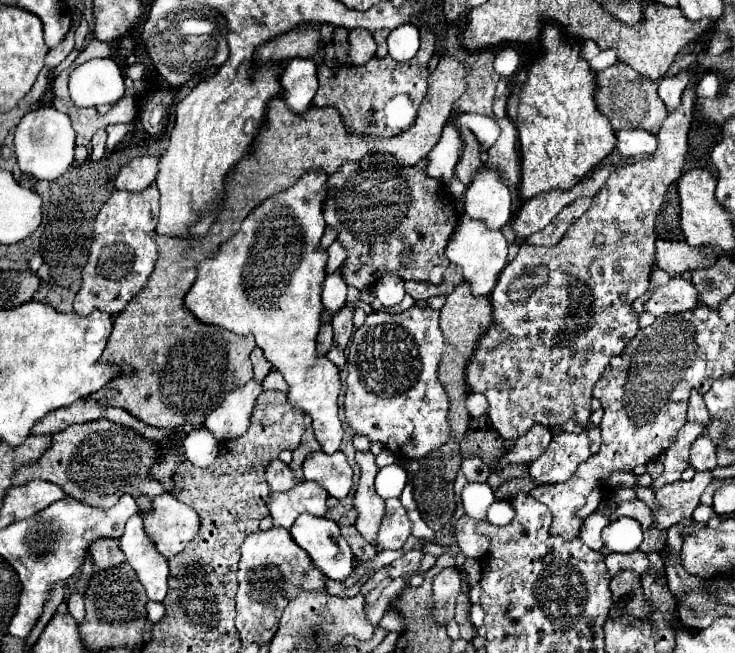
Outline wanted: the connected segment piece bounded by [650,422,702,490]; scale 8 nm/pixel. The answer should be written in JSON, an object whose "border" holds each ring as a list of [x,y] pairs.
{"border":[[[690,422],[680,430],[676,444],[672,448],[668,448],[668,452],[664,452],[664,456],[662,456],[664,474],[650,484],[650,490],[658,490],[664,484],[672,484],[676,480],[680,480],[682,472],[690,466],[692,440],[696,440],[700,434],[702,434],[702,428],[698,424],[690,424]]]}

